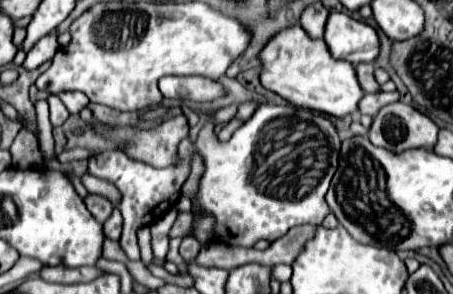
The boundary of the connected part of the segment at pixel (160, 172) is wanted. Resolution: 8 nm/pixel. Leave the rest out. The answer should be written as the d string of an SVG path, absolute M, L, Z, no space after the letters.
M102 151L100 155L94 155L88 159L88 173L100 179L112 181L120 193L122 193L122 203L120 203L120 213L124 217L122 229L122 249L128 255L128 259L138 261L140 259L140 249L138 249L138 239L136 231L144 225L152 225L158 221L180 197L180 187L186 181L190 173L190 153L182 153L182 163L166 169L156 169L152 165L144 165L132 157L128 157L124 151Z

